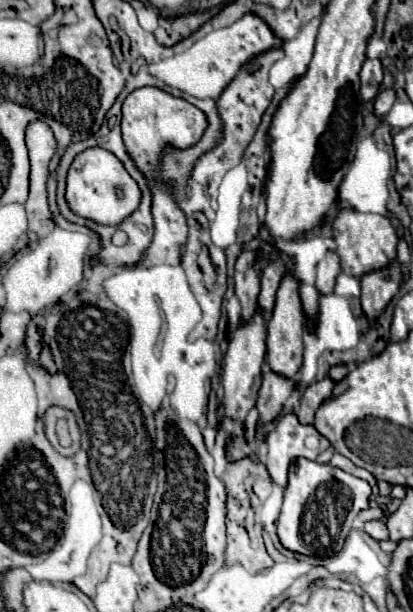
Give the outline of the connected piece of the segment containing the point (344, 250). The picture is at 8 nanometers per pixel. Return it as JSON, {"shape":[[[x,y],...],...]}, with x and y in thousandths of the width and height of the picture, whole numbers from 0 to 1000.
{"shape":[[[828,340],[818,353],[804,363],[804,386],[818,399],[814,415],[828,428],[828,444],[847,451],[881,451],[901,441],[915,441],[935,431],[944,431],[959,422],[959,376],[949,363],[935,353],[920,350],[881,350],[881,346],[852,346],[852,340]]]}

